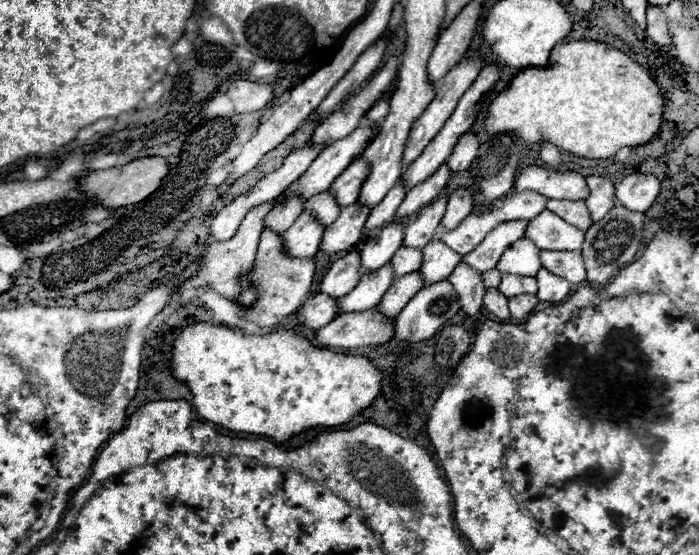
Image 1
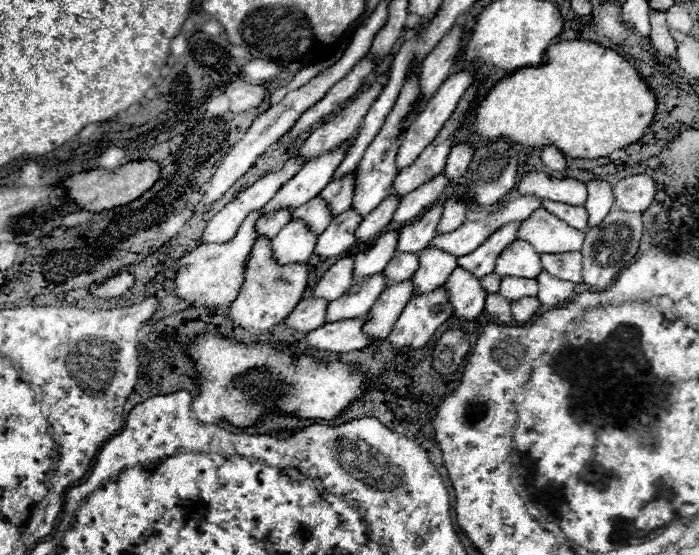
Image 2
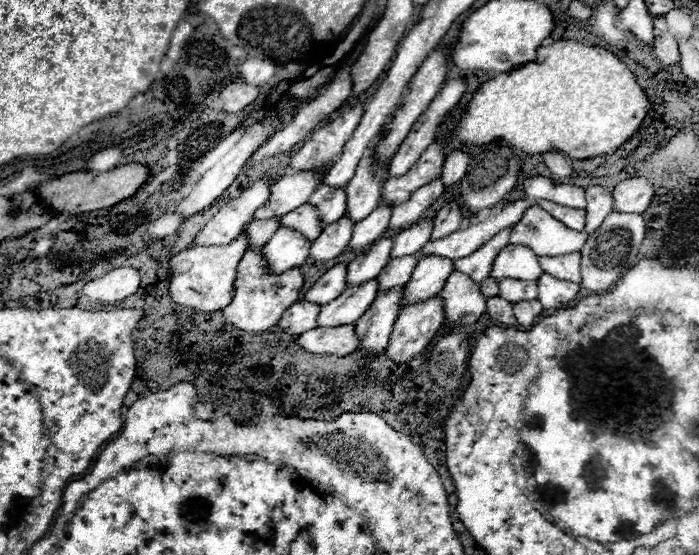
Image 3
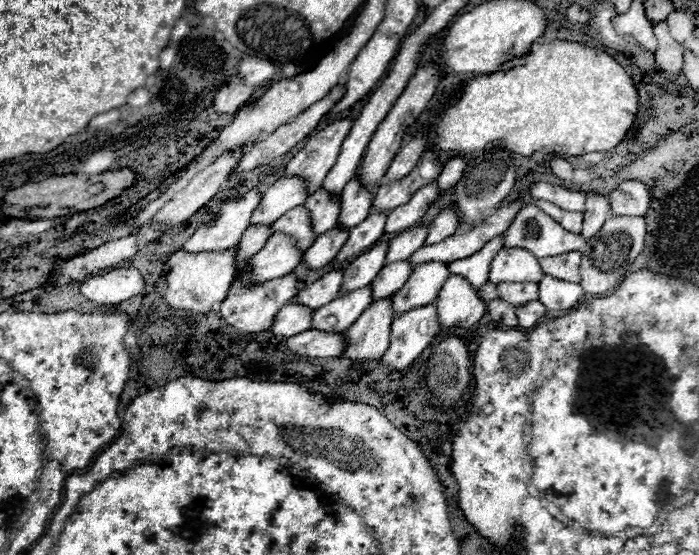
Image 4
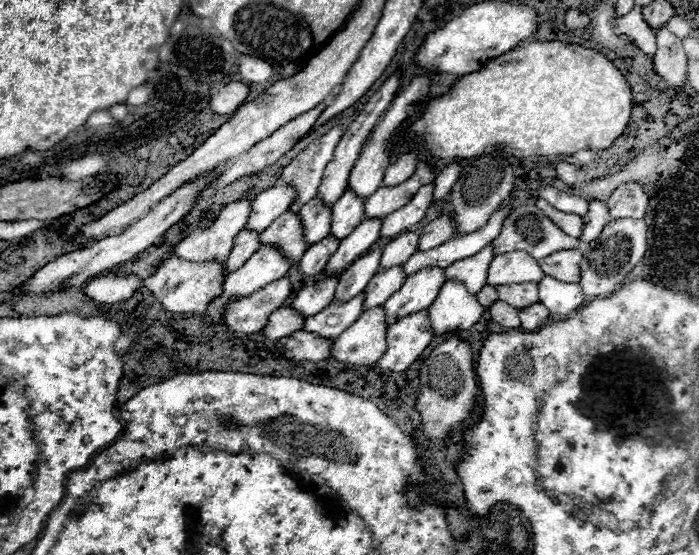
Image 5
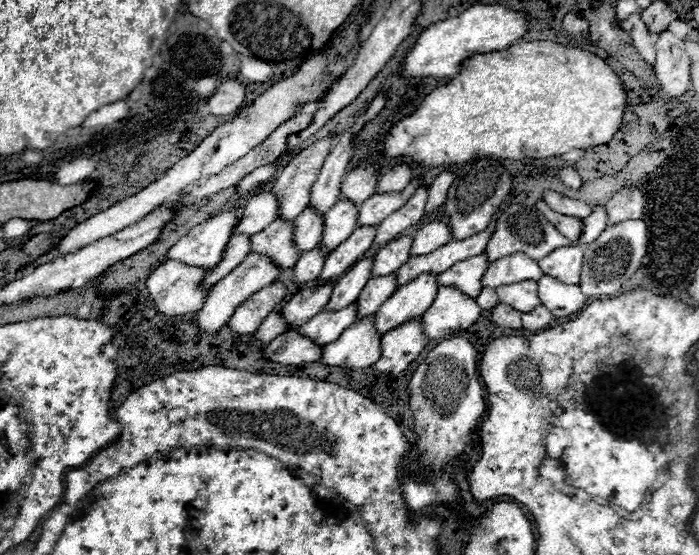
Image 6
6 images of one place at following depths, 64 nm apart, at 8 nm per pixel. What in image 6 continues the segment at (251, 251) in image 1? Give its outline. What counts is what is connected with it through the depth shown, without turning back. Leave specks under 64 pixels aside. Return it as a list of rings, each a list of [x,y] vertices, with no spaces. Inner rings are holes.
[[[166,260],[164,264],[160,264],[146,280],[150,298],[156,306],[158,312],[168,314],[168,316],[180,316],[180,314],[188,314],[188,312],[198,312],[202,310],[202,302],[204,296],[208,296],[210,288],[202,288],[202,280],[206,278],[210,268],[190,268],[186,264],[178,264],[178,260]]]

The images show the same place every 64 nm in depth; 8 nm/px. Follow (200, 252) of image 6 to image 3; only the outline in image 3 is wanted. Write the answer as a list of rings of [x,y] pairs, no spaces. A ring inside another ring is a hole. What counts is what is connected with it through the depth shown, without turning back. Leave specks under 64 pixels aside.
[[[262,178],[246,188],[238,198],[226,202],[194,238],[194,246],[222,246],[238,238],[238,234],[252,222],[254,212],[270,198],[274,182],[274,178]]]

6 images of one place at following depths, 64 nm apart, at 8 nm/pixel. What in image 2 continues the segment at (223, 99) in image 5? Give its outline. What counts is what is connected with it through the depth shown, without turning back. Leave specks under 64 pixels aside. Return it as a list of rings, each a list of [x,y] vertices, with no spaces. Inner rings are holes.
[[[238,80],[226,86],[226,96],[230,98],[230,110],[234,114],[242,114],[262,104],[262,100],[266,98],[266,88]]]

